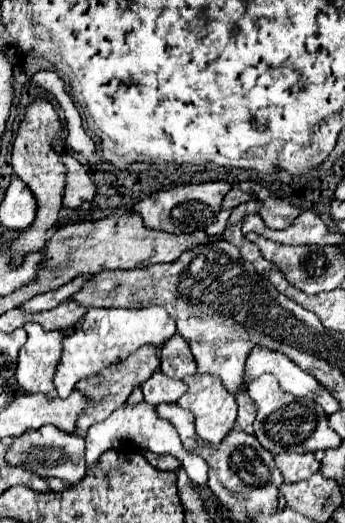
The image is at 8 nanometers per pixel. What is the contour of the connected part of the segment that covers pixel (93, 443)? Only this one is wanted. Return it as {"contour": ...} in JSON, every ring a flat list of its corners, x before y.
{"contour":[[146,401,137,405,125,403,99,425,96,423,90,426,86,434,86,468,94,470,98,458,106,450,118,450,118,448,128,448,128,446,136,446,140,450,148,450,154,454,172,454,180,460,182,468,188,472,188,476,194,484,204,486,208,482,208,464,200,456,186,454,186,450,182,448,182,442,178,438,176,428,168,420,158,418,154,412,154,406]]}

